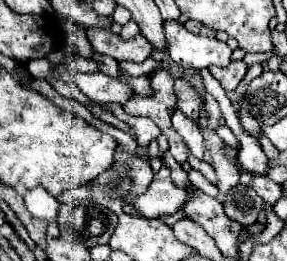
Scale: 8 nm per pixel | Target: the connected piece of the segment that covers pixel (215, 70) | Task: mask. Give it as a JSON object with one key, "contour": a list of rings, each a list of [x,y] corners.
{"contour":[[[232,60],[232,62],[230,62],[228,66],[224,66],[224,68],[218,68],[218,66],[212,66],[212,68],[210,68],[212,76],[222,84],[222,88],[224,88],[226,92],[234,90],[234,88],[240,84],[240,80],[244,78],[246,70],[248,70],[248,66],[246,66],[244,60]]]}

